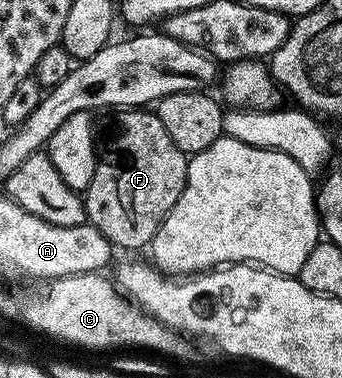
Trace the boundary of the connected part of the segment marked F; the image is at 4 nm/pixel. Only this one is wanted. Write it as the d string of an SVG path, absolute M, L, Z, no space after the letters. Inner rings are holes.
M123 107L108 117L111 118L97 129L95 170L83 197L87 220L90 225L97 227L97 231L101 231L101 235L105 235L105 239L111 241L112 246L139 249L143 245L144 248L150 246L153 235L185 187L189 157L177 147L177 143L173 143L173 139L169 139L169 131L165 131L158 112L143 107Z

